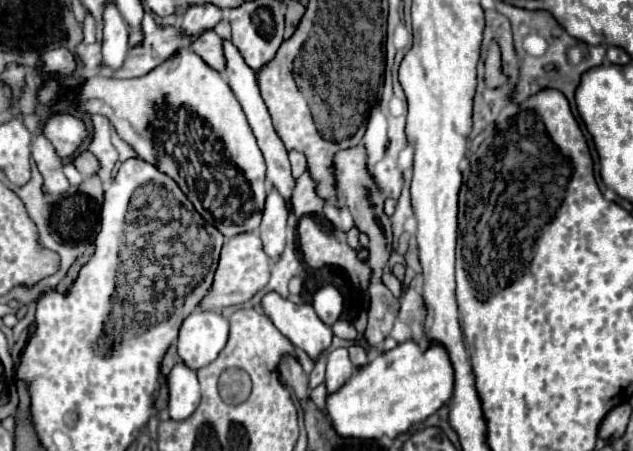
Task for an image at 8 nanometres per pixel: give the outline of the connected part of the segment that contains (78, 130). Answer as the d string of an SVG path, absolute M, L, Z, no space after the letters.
M66 112L50 114L44 122L42 134L54 146L58 158L72 158L84 140L90 136L84 120L80 116L72 116Z

